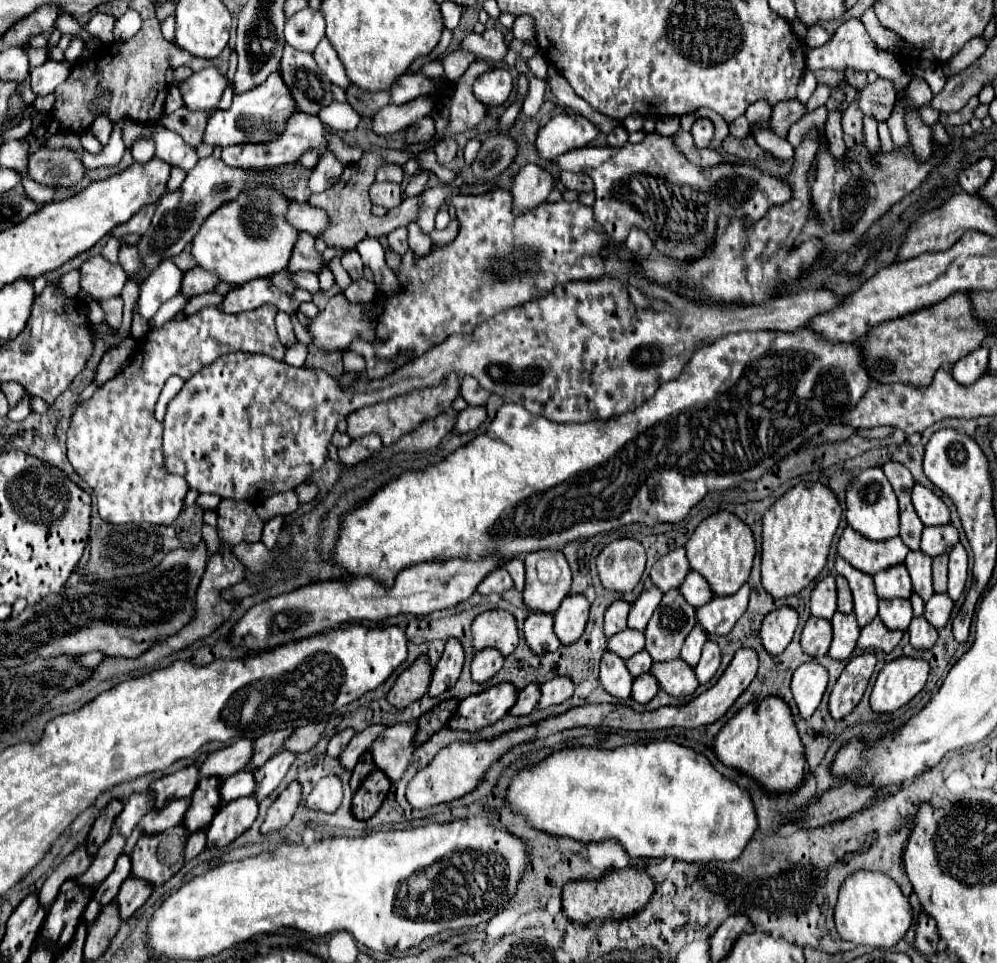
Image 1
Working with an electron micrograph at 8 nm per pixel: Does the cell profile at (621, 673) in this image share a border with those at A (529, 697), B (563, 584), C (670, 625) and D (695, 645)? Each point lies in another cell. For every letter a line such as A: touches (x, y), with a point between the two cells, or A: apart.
A: apart
B: apart
C: apart
D: apart

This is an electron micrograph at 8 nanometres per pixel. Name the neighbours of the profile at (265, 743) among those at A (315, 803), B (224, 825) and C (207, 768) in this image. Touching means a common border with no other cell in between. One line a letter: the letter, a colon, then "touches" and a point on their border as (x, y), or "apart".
A: apart
B: apart
C: touches (251, 753)

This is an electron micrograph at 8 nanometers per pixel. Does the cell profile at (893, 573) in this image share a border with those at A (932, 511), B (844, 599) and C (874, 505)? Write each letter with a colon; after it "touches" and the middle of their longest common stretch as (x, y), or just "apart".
A: apart
B: apart
C: apart

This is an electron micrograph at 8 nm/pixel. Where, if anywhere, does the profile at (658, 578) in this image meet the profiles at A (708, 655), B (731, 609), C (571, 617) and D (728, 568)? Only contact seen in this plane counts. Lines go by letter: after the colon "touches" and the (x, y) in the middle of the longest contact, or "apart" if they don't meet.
A: apart
B: apart
C: apart
D: touches (686, 557)

